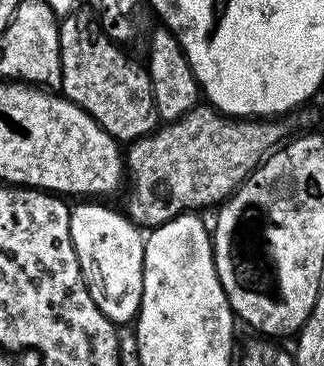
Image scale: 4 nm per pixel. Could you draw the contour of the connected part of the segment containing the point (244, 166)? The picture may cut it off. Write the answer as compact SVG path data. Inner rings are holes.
M196 107L184 117L181 117L175 121L171 121L162 124L160 127L153 130L145 137L139 138L139 140L132 142L128 146L127 152L124 154L123 160L127 170L127 189L129 185L129 198L125 201L123 206L124 212L127 214L130 221L136 223L141 227L156 227L167 223L171 219L175 219L181 213L188 213L190 211L204 210L204 205L216 206L218 203L229 197L235 190L240 188L242 184L253 174L254 169L286 140L287 134L285 134L284 120L281 119L238 119L228 116L223 113L218 113L216 109L212 107Z

